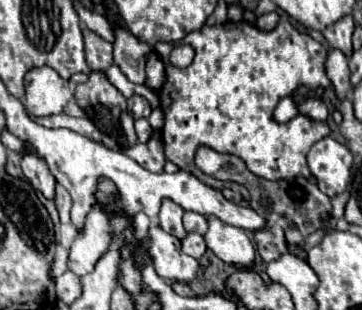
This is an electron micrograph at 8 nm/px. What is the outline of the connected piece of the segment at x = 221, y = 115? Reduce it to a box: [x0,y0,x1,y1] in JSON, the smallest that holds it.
[155,20,331,190]

